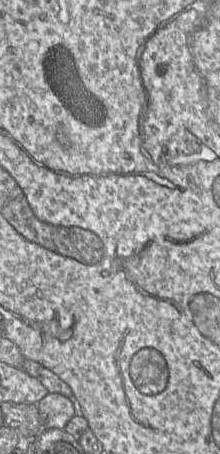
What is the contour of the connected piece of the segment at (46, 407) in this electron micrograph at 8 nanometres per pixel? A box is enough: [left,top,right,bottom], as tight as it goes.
[36,393,78,429]

